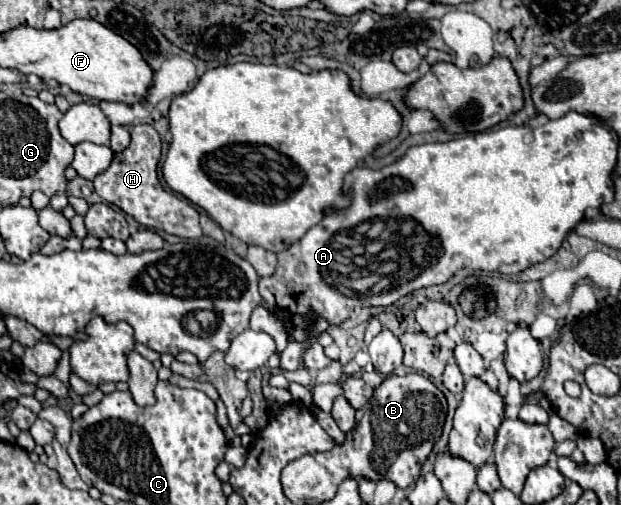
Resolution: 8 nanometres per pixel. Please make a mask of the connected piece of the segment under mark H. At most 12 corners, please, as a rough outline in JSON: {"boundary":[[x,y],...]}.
{"boundary":[[134,125],[96,193],[148,229],[202,237],[198,211],[162,189],[162,143]]}

